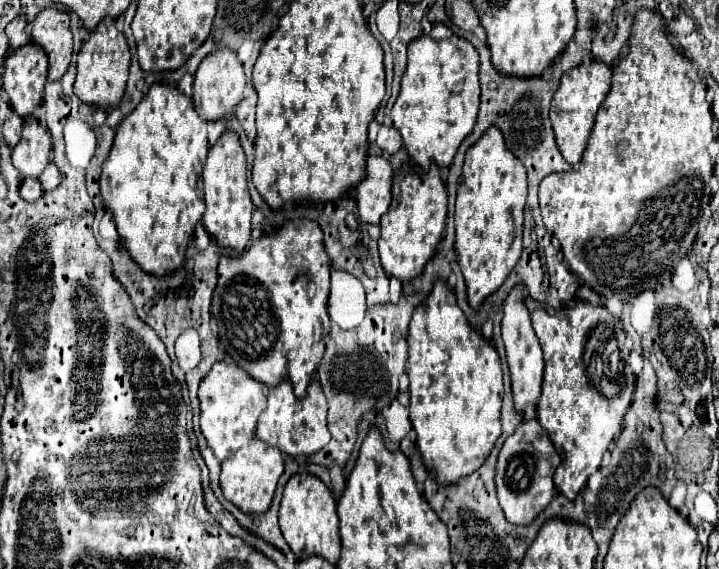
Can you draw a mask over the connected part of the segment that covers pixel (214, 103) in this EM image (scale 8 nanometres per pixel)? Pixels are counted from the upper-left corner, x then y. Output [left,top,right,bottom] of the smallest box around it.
[192,47,246,121]

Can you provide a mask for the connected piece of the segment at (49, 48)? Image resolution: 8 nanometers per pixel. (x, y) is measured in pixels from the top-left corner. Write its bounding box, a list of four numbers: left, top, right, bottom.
[32,9,72,81]

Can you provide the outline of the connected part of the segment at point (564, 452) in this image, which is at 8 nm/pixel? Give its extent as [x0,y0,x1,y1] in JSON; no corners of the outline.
[532,299,634,499]

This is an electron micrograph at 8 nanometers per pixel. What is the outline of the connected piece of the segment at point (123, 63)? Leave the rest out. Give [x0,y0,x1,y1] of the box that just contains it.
[74,17,130,109]

